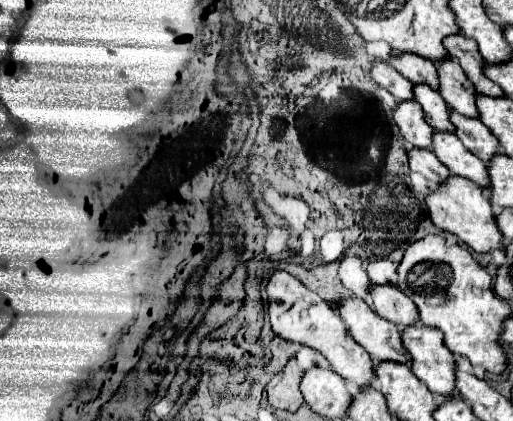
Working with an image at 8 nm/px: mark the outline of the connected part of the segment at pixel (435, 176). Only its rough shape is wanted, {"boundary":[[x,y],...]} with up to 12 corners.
{"boundary":[[408,150],[410,170],[434,186],[450,178],[450,170],[432,150]]}

